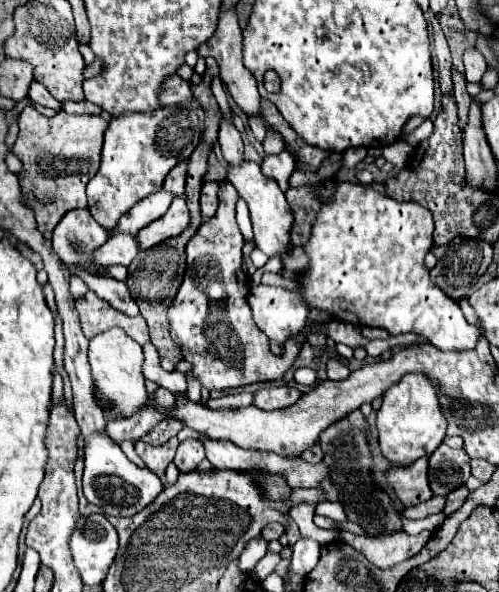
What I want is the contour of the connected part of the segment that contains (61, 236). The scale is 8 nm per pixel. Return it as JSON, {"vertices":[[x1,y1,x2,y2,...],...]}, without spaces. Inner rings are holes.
{"vertices":[[75,209,63,215,59,225,53,229,51,243,55,253,67,267,81,267,77,265,77,257,85,259,89,265,89,273,103,273,107,275,107,267,97,267,93,261,95,249,99,249,107,241,107,231,91,217,89,209],[79,253,79,255,77,255]]}

